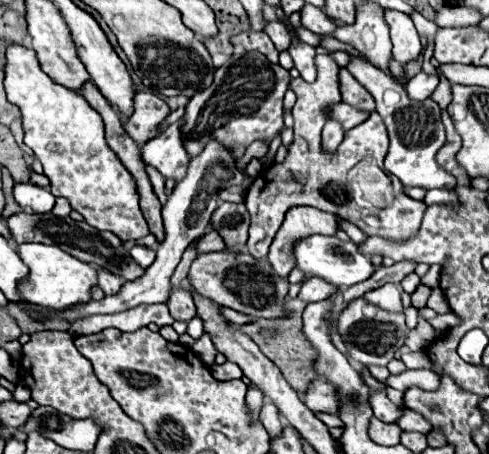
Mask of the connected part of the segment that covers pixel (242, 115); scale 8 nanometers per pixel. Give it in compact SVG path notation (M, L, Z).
M245 52L235 62L219 68L213 84L195 94L187 104L183 146L189 156L197 156L211 138L235 152L235 158L241 158L245 148L255 140L271 142L283 130L283 96L289 82L289 72L279 64L271 64L259 52Z

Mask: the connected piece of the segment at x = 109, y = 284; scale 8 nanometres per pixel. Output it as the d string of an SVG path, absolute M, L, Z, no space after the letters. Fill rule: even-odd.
M97 268L97 272L99 272L99 288L101 288L107 296L119 292L119 288L123 286L123 278L119 278L119 276L103 270L103 268Z

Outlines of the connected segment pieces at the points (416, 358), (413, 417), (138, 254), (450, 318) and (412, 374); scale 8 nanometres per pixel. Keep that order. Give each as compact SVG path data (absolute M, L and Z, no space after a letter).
M424 351L409 352L401 357L407 369L430 369L431 360Z
M407 412L403 418L401 418L401 428L405 428L405 430L417 430L417 432L421 432L421 434L429 434L431 430L433 430L433 426L421 416L421 414L415 414L415 412Z
M135 246L131 248L131 256L135 258L135 262L143 268L149 268L155 260L155 250L149 250L149 248L143 248L143 246Z
M449 312L449 314L443 314L443 316L431 318L429 324L431 324L435 330L449 330L449 328L453 328L453 326L459 324L459 318L457 318L453 312Z
M405 370L397 376L389 376L385 386L401 390L401 392L405 392L411 386L419 386L423 390L435 390L439 388L439 376L431 370Z

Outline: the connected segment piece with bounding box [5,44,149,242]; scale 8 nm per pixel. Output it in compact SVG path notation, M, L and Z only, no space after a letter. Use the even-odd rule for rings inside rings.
M11 44L7 46L5 66L7 100L19 106L25 128L25 144L33 150L51 180L51 194L69 200L85 222L99 232L113 232L121 242L139 240L149 234L149 226L139 208L139 194L133 176L107 146L101 116L87 104L81 94L69 92L55 84L39 66L33 50Z

